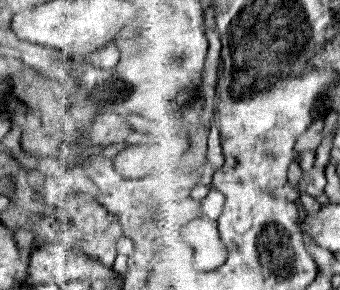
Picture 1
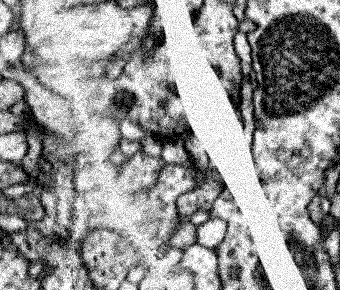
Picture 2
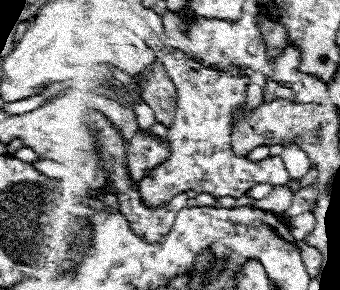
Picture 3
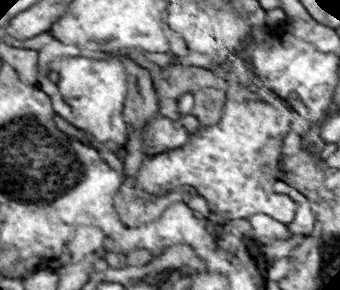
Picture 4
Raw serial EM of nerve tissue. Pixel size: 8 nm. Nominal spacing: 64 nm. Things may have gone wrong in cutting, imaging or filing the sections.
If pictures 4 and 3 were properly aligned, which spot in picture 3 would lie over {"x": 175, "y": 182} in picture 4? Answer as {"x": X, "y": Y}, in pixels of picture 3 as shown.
{"x": 170, "y": 196}

